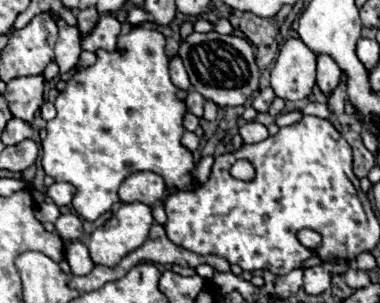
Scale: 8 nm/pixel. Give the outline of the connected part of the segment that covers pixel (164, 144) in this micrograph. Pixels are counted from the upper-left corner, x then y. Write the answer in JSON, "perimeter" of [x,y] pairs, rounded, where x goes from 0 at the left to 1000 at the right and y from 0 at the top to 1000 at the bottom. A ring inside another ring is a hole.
{"perimeter":[[[353,86],[332,119],[316,119],[305,172],[253,172],[253,211],[200,238],[179,271],[153,271],[158,317],[147,323],[147,389],[121,409],[121,455],[111,462],[111,554],[147,601],[168,594],[200,614],[189,660],[211,719],[247,733],[316,660],[311,620],[347,568],[395,561],[432,587],[442,620],[505,627],[505,508],[474,475],[484,442],[479,383],[484,337],[463,323],[463,284],[442,244],[442,185],[432,178],[432,119],[416,99]]]}

